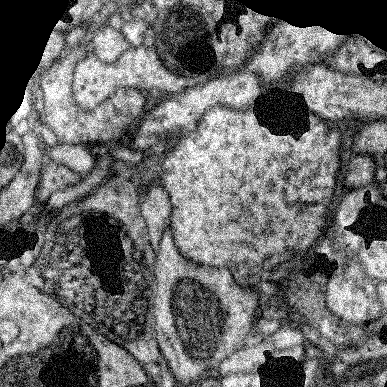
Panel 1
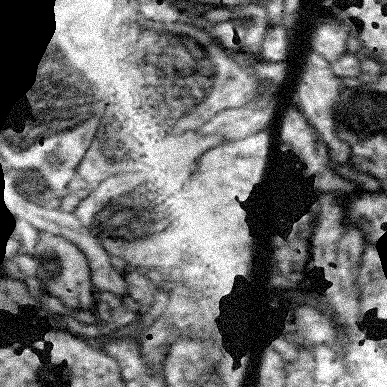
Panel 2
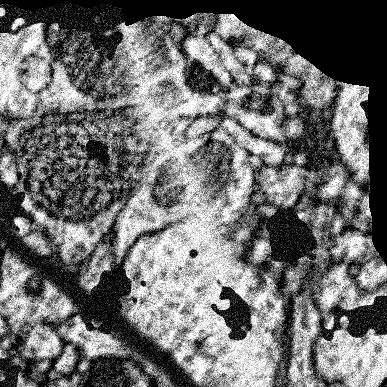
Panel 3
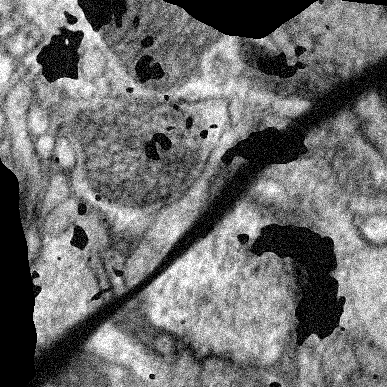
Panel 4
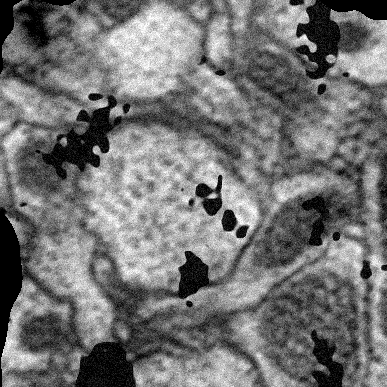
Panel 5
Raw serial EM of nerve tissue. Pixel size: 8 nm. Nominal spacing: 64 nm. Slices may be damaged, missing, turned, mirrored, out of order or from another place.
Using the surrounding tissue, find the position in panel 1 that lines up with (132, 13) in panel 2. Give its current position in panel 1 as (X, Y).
(25, 266)

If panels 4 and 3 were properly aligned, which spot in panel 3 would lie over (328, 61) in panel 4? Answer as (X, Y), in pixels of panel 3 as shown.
(270, 72)

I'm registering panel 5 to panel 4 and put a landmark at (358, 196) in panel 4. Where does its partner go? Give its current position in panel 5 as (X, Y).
(247, 66)

